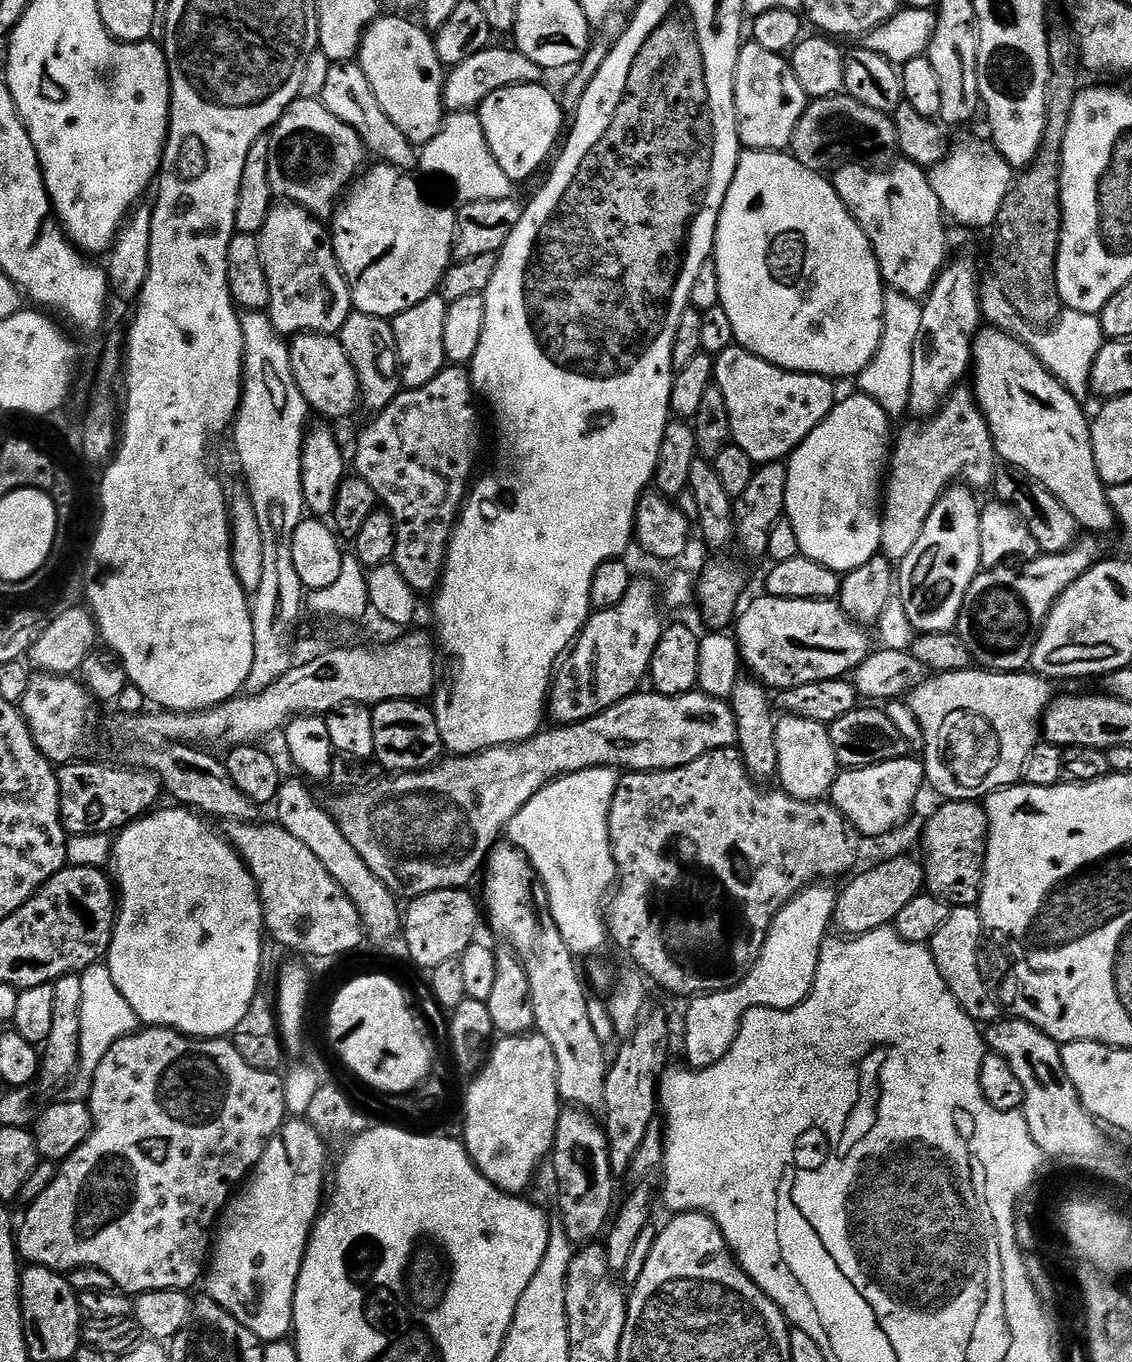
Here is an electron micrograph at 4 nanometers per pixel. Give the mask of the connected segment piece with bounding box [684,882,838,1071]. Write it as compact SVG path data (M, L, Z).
M817 882L792 896L772 921L762 950L747 975L728 989L701 993L689 1001L684 1018L684 1052L693 1071L716 1065L728 1053L741 1018L752 1008L792 1009L809 996L816 980L821 946L828 936L826 930L835 915L838 892L832 887Z

